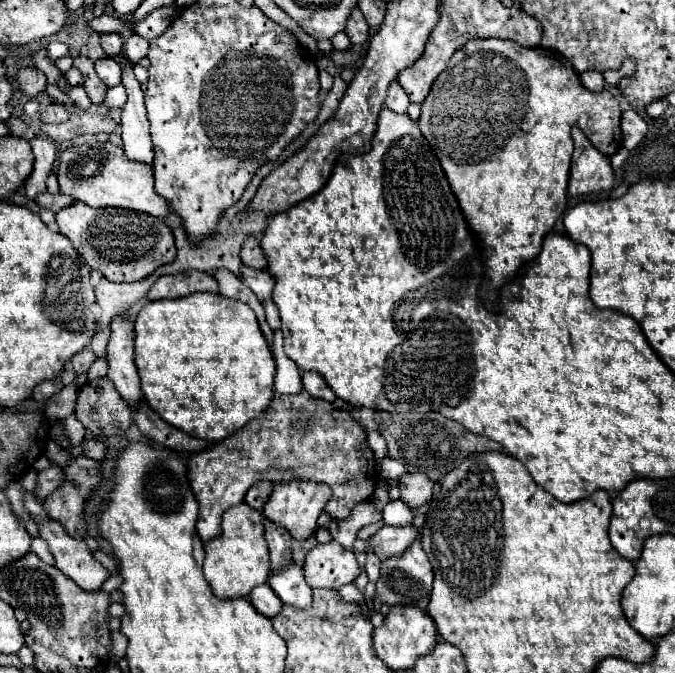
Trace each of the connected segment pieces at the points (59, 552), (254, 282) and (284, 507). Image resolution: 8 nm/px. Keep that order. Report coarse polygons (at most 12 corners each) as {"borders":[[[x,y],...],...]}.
{"borders":[[[58,521],[38,529],[56,567],[80,589],[98,591],[110,577],[86,541]],[[240,265],[240,279],[266,309],[272,329],[280,327],[268,269]],[[304,479],[274,483],[262,513],[304,541],[332,491]]]}

